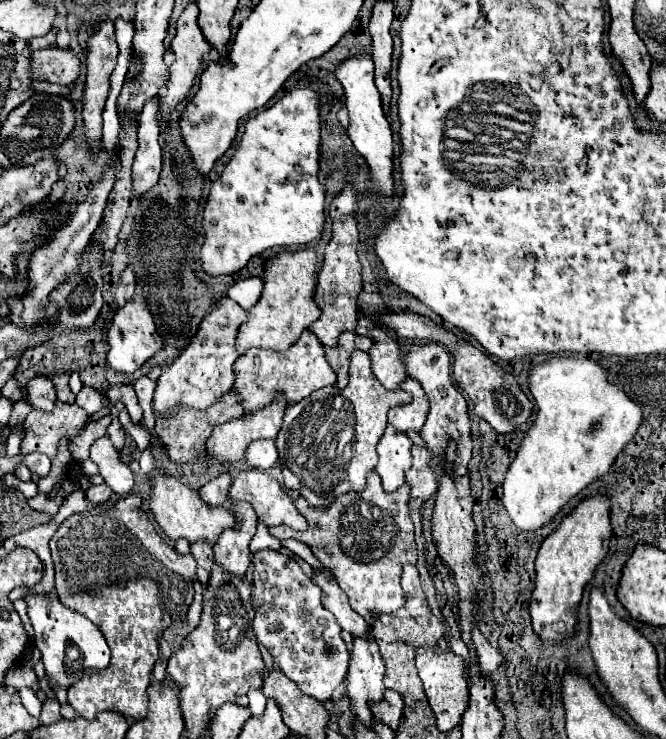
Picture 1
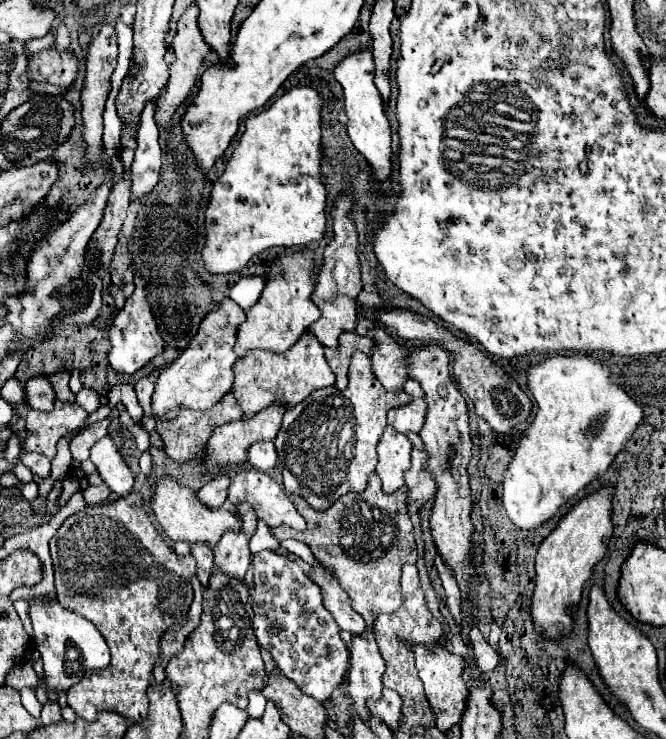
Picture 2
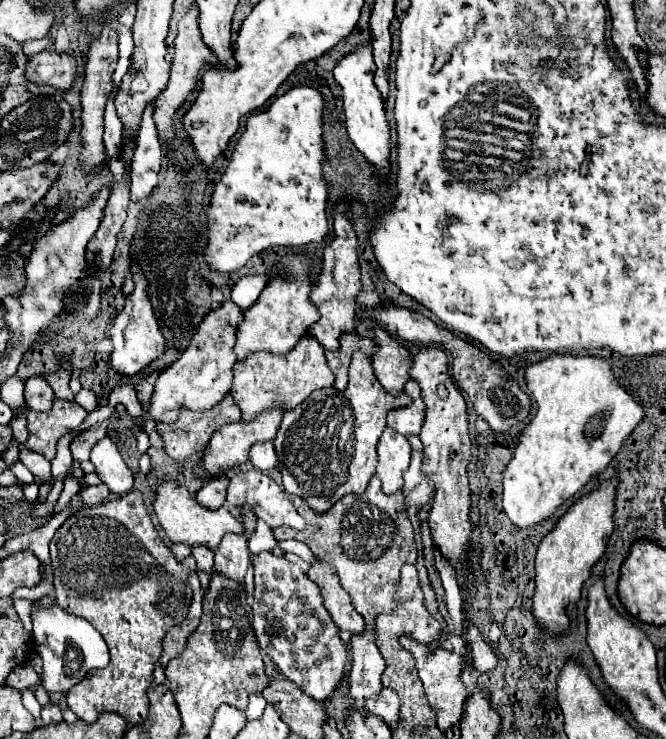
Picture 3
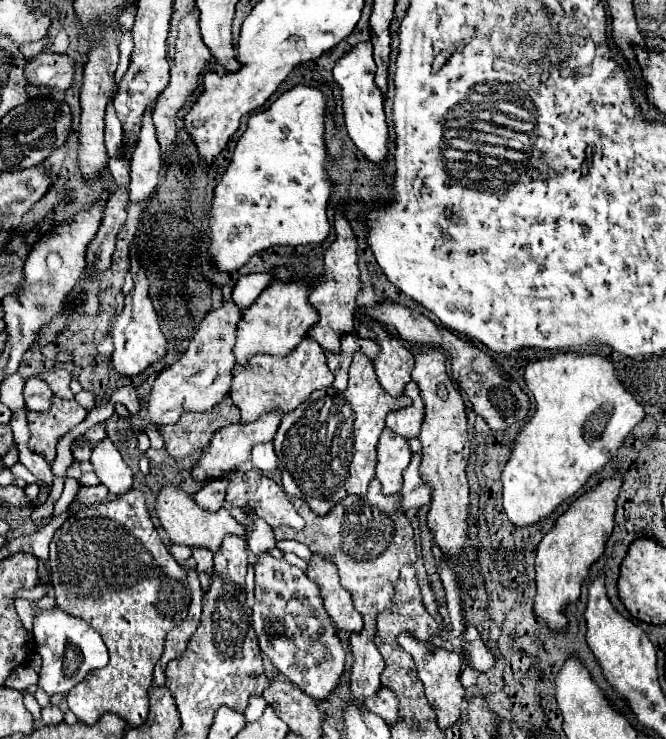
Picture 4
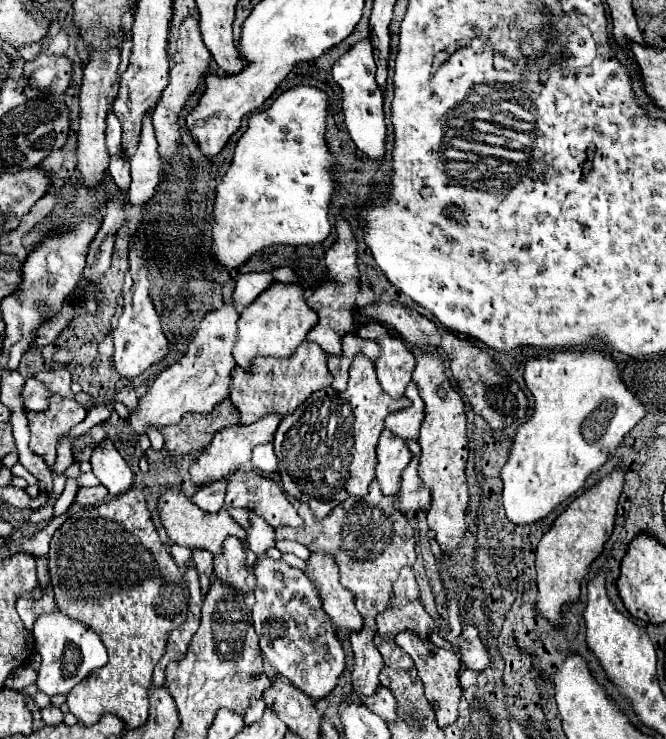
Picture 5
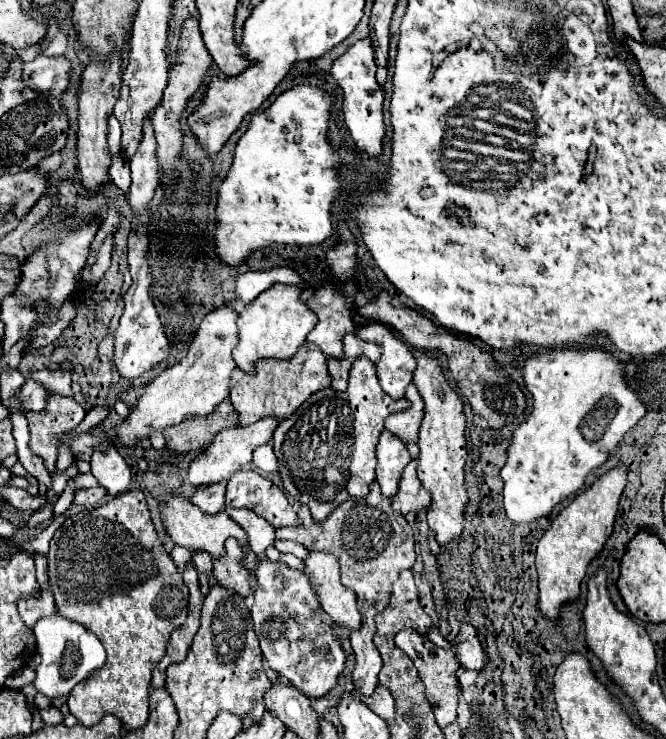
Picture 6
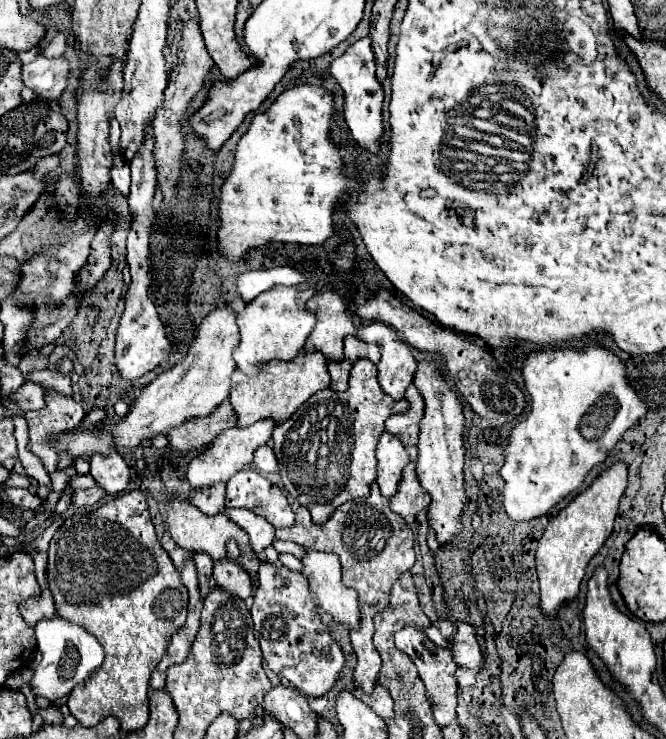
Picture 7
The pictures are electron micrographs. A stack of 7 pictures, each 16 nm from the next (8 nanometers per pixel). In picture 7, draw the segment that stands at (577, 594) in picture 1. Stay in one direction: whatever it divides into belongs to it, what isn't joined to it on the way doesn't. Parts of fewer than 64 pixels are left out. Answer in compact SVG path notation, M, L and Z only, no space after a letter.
M624 462L612 464L550 520L548 528L538 540L536 568L542 592L540 606L550 616L552 612L558 612L558 608L564 602L576 598L590 558L602 548L606 538L612 534L614 518L618 514L618 502L626 490L626 484L628 484L628 466Z

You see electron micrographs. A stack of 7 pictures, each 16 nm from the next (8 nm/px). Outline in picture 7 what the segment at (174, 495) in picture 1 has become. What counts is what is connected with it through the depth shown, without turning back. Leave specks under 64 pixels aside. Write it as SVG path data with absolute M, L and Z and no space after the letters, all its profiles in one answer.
M174 498L174 500L170 500L170 508L166 510L164 522L166 522L166 526L168 526L168 530L170 530L172 538L174 538L174 542L176 542L180 548L184 548L184 550L188 550L188 552L192 552L192 554L194 554L194 552L204 552L204 554L208 554L214 562L220 562L220 560L224 560L224 558L228 556L226 542L228 542L228 540L234 540L234 542L238 544L240 552L242 552L240 558L238 558L238 564L250 574L250 578L254 580L254 584L258 584L256 572L258 572L262 560L260 560L260 556L252 550L248 534L246 534L240 526L236 526L224 512L220 512L220 514L216 514L216 516L204 516L200 510L192 508L192 506L188 504L188 500Z

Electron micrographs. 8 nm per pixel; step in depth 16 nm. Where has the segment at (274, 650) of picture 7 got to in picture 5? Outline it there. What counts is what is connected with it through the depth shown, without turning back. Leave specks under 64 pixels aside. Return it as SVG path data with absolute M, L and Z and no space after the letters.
M268 556L258 558L254 574L256 602L252 606L252 620L262 654L280 676L288 678L306 696L314 700L328 696L338 684L346 654L340 640L334 636L332 622L322 612L316 588L302 570Z

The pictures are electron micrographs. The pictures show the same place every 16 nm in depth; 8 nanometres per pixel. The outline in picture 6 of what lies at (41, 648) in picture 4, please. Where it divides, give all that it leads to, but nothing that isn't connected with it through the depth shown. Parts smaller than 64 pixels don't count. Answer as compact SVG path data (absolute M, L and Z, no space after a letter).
M54 612L52 616L40 618L34 626L34 636L36 636L38 652L42 654L42 662L36 668L36 678L32 684L38 694L44 694L50 700L70 694L70 690L76 684L88 678L90 672L100 668L106 660L106 650L100 644L100 640L92 632L88 632L84 626L74 624L72 620L60 616L58 612Z

